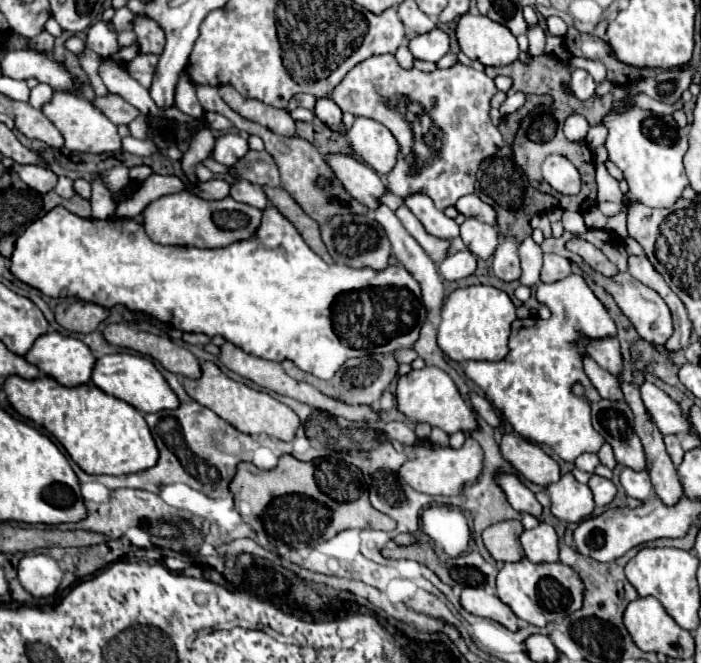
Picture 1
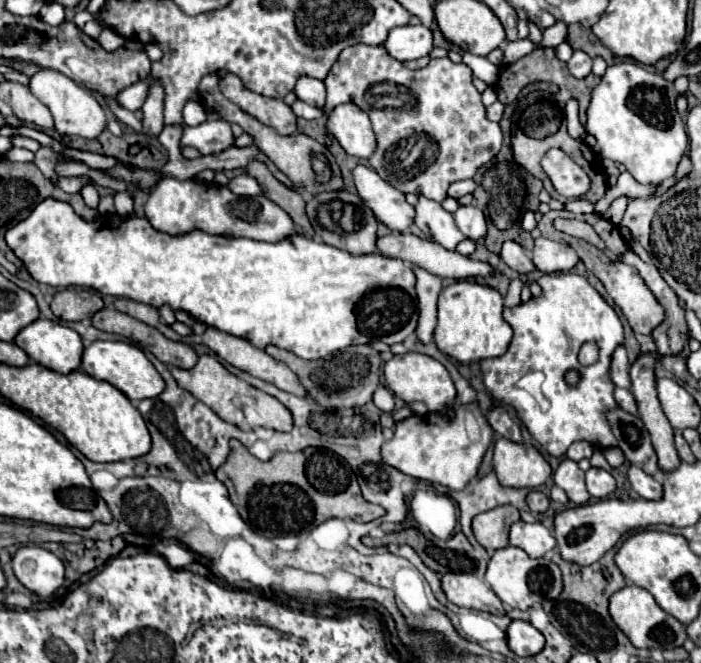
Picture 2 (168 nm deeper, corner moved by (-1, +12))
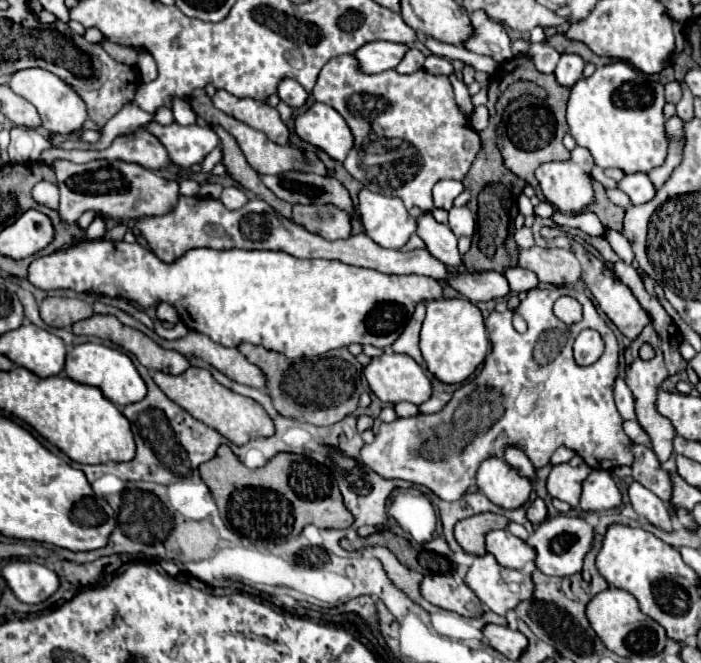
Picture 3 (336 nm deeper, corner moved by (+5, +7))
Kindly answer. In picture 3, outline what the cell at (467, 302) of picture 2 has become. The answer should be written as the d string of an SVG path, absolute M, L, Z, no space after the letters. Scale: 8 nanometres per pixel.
M431 300L427 302L427 316L421 328L421 352L427 370L443 384L461 384L485 360L491 342L487 338L485 322L479 308L469 300Z

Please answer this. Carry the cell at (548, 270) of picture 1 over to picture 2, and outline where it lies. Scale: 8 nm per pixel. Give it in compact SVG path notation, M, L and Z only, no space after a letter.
M535 239L533 247L533 263L541 273L559 273L569 271L579 261L577 253L563 243L555 243L549 239Z

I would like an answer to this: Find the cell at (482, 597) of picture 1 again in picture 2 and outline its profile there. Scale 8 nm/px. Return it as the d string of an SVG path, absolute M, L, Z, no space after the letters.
M445 573L441 577L443 581L443 591L447 595L447 599L459 607L469 607L469 609L479 609L479 611L487 611L493 615L503 615L505 607L499 601L499 597L495 597L493 589L477 579L471 573Z

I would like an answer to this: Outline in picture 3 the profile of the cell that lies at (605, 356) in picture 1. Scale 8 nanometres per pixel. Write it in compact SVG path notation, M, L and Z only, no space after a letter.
M617 378L615 382L615 404L625 420L635 420L635 408L633 408L633 396L623 378Z

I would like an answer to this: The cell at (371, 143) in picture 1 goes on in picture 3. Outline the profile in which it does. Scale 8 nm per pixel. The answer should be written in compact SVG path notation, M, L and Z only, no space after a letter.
M321 102L311 104L295 118L295 132L301 140L343 162L353 146L353 134L337 110Z

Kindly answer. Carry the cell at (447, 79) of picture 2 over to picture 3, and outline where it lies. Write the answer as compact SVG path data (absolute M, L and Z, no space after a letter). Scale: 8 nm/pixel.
M341 56L329 60L323 66L311 94L317 102L335 108L345 118L353 134L353 148L349 150L343 168L353 178L357 178L365 188L375 186L375 190L385 196L397 196L403 200L407 208L419 206L423 212L433 210L431 200L433 184L445 178L463 180L481 148L479 134L471 128L469 118L463 116L455 104L453 88L447 76L433 76L425 70L417 70L415 74L409 76L397 74L395 70L363 74L355 68L353 56Z

